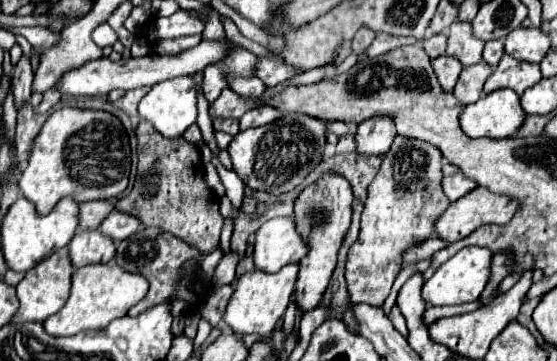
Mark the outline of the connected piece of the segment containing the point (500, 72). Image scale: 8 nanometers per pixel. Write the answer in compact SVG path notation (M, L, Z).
M503 55L497 69L485 81L485 93L491 93L501 87L509 87L517 95L521 95L525 89L533 87L539 79L541 79L539 65L517 61L509 55Z

